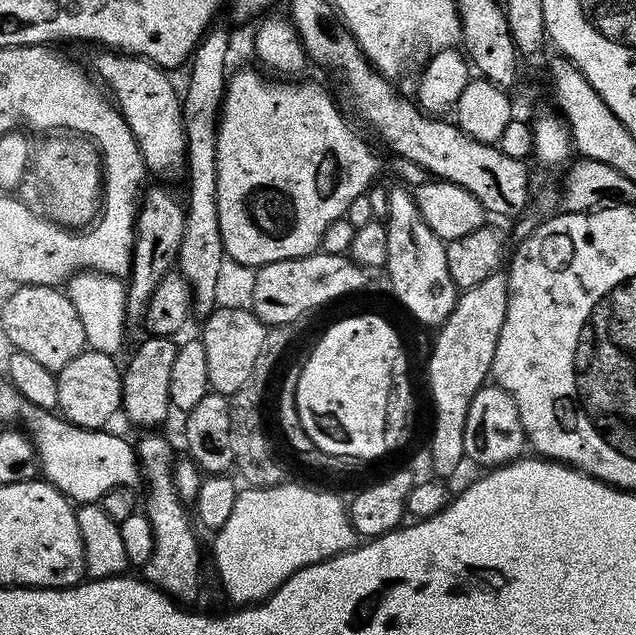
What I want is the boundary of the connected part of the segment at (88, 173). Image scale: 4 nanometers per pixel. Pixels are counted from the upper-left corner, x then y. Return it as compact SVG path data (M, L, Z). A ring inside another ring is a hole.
M80 136L73 137L72 140L73 142L64 138L50 138L39 147L36 146L32 166L33 169L36 168L36 174L41 182L51 190L48 196L48 210L51 214L49 214L49 217L54 222L56 220L62 223L59 225L63 227L78 230L91 225L101 209L103 171L99 151L95 148L95 145Z

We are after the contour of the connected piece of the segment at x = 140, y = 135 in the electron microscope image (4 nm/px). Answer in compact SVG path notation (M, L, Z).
M102 52L94 66L97 77L107 86L109 95L123 115L149 173L174 174L186 164L186 133L182 120L182 100L165 69L136 56Z

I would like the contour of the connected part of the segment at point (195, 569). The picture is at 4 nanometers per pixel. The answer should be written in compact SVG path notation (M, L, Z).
M144 434L135 445L143 479L148 480L148 508L146 515L154 530L154 554L142 565L143 579L173 600L192 606L200 596L200 544L192 529L193 517L185 502L180 499L173 476L174 455L168 440L160 434Z

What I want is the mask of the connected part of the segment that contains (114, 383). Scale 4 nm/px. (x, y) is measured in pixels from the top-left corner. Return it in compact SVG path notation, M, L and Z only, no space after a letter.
M91 350L80 352L74 362L66 362L64 369L56 373L59 415L79 428L103 429L107 425L104 423L122 408L122 368L116 362L106 354Z

